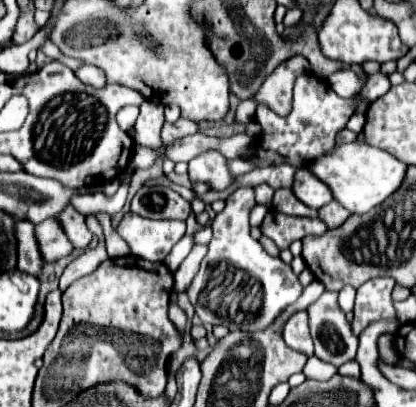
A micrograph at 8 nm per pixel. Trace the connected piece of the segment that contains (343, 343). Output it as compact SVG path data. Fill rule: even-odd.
M324 291L324 295L308 307L308 315L316 357L336 367L356 359L358 337L338 305L338 293Z

